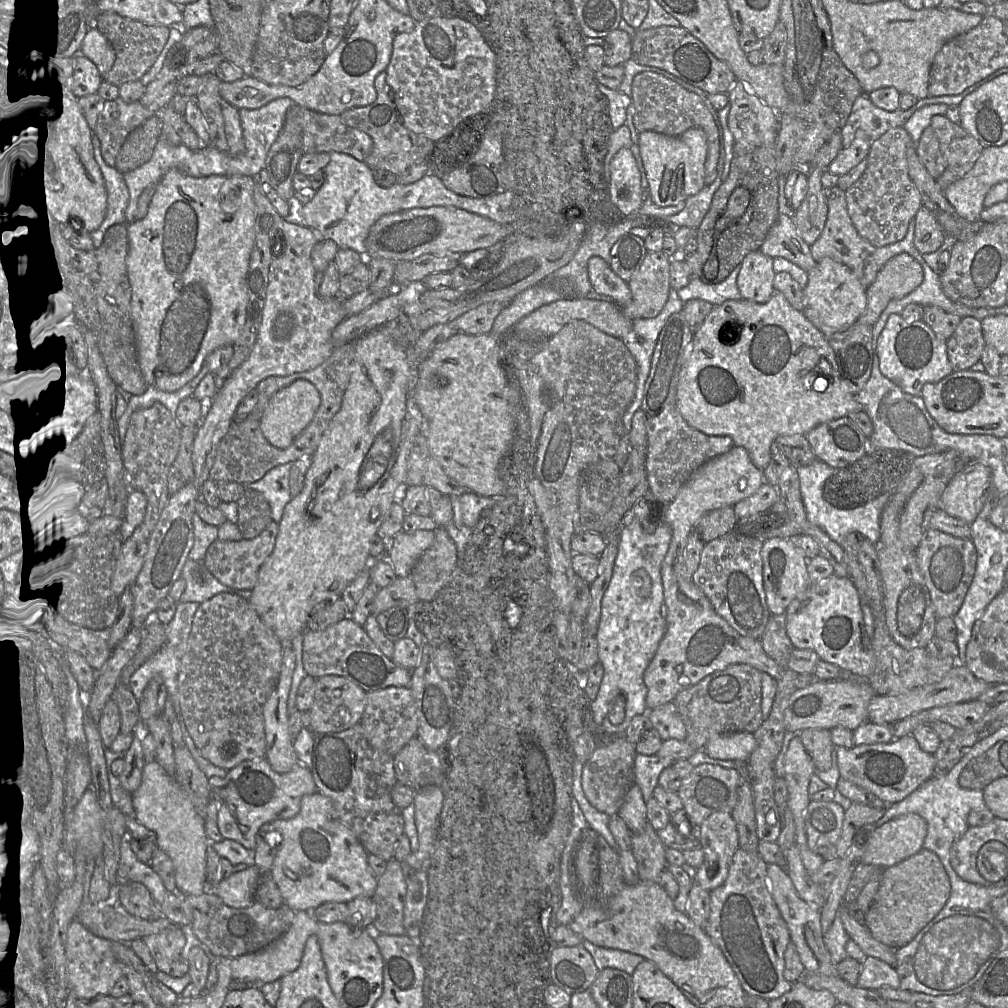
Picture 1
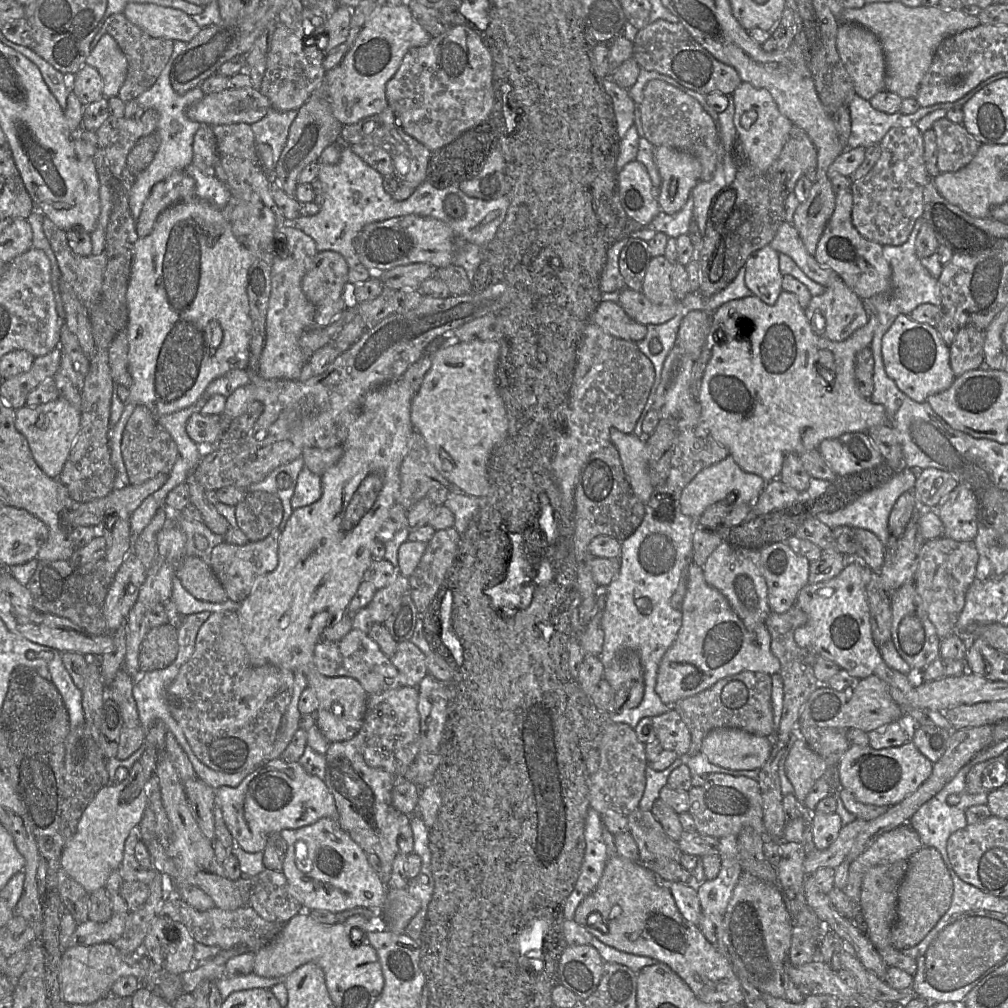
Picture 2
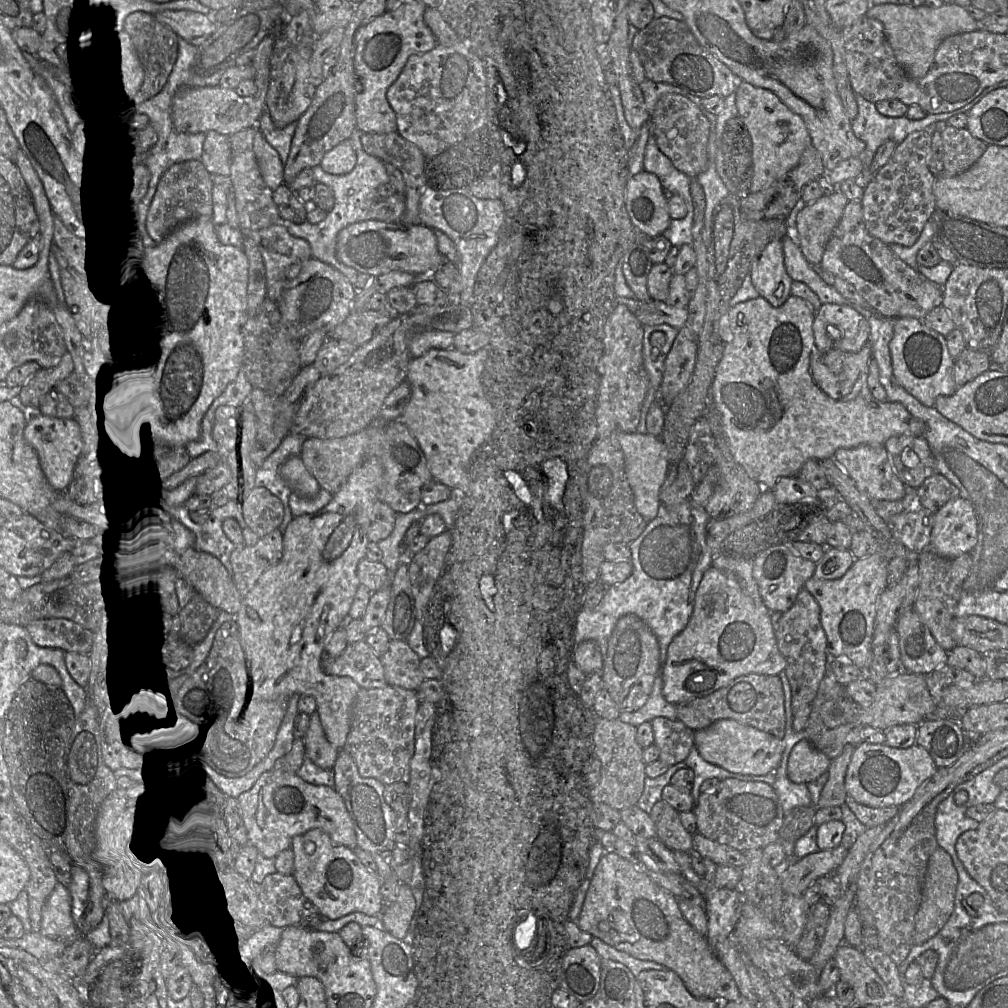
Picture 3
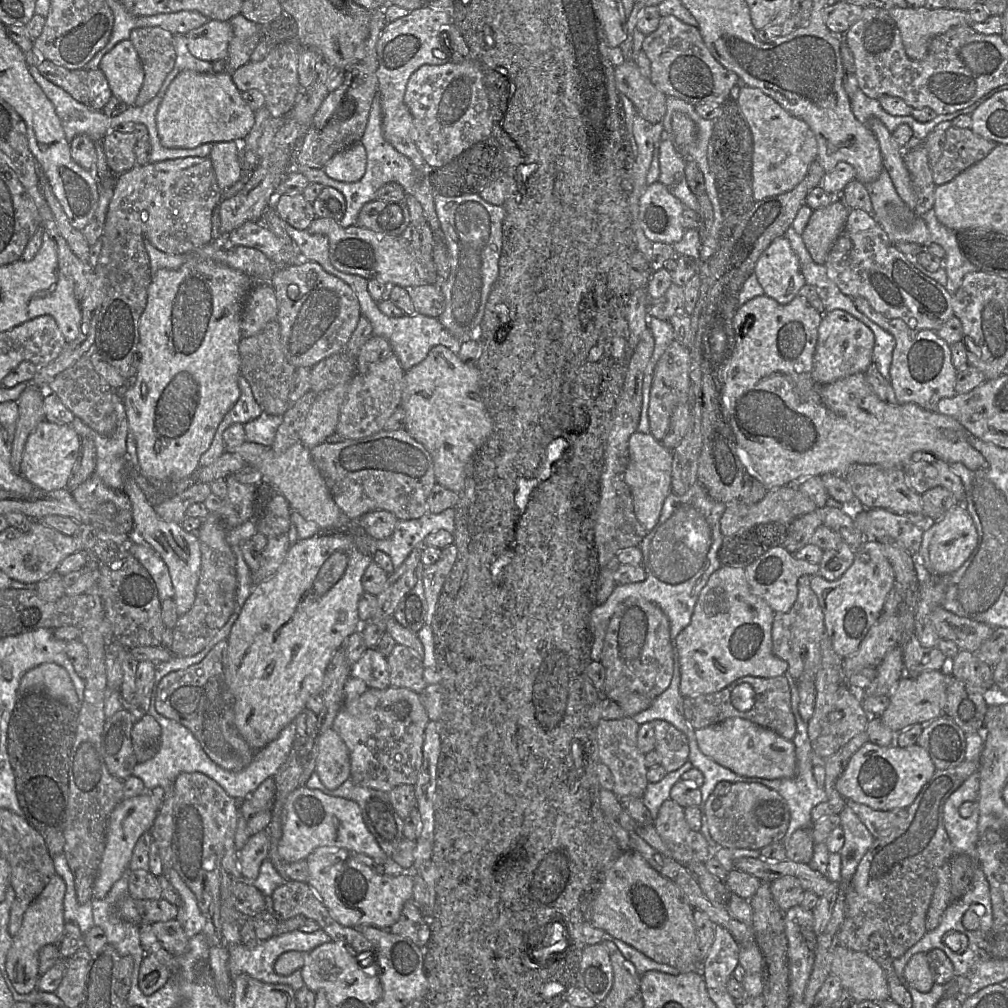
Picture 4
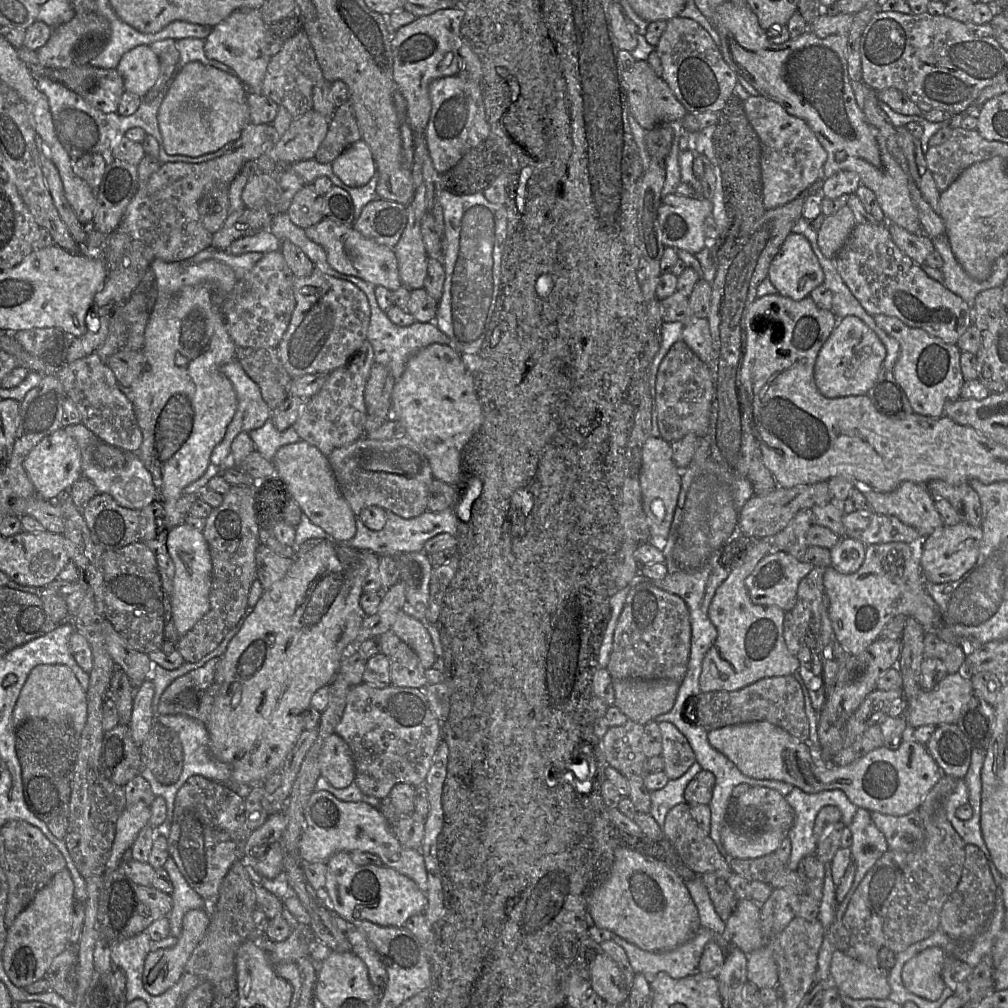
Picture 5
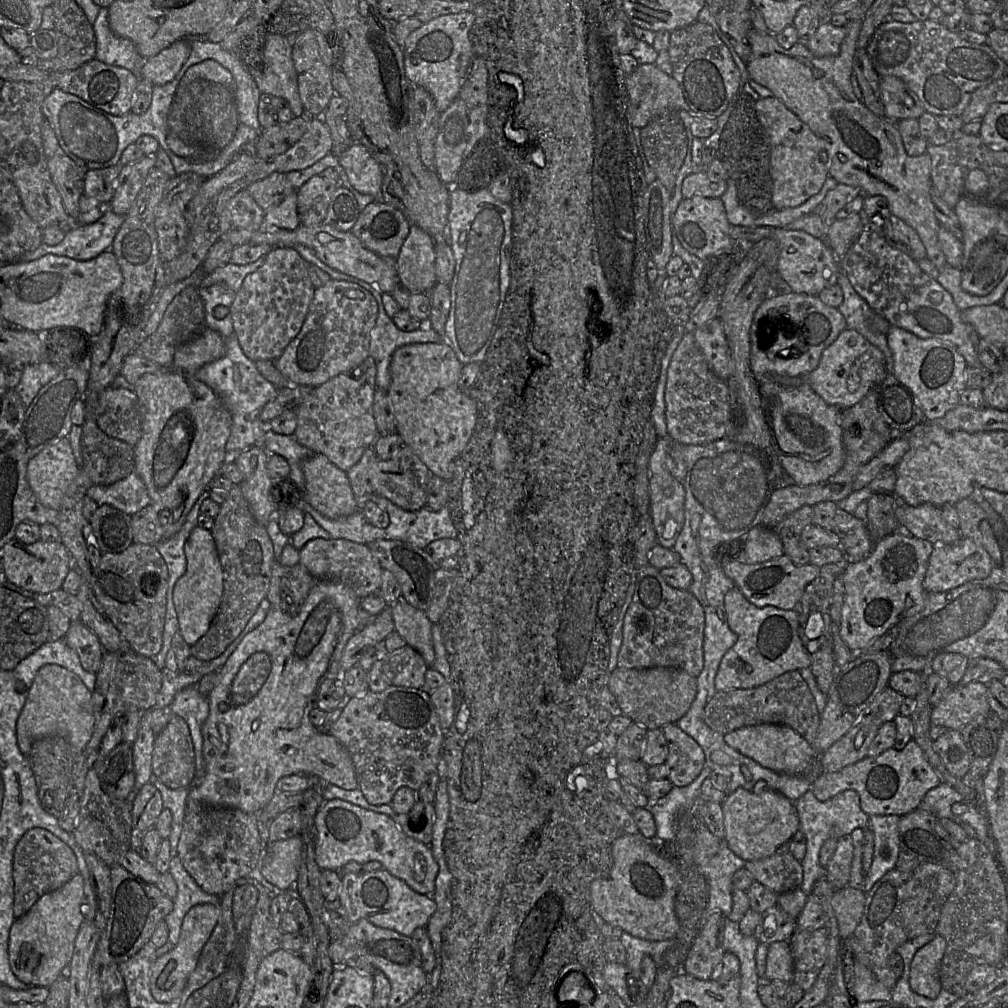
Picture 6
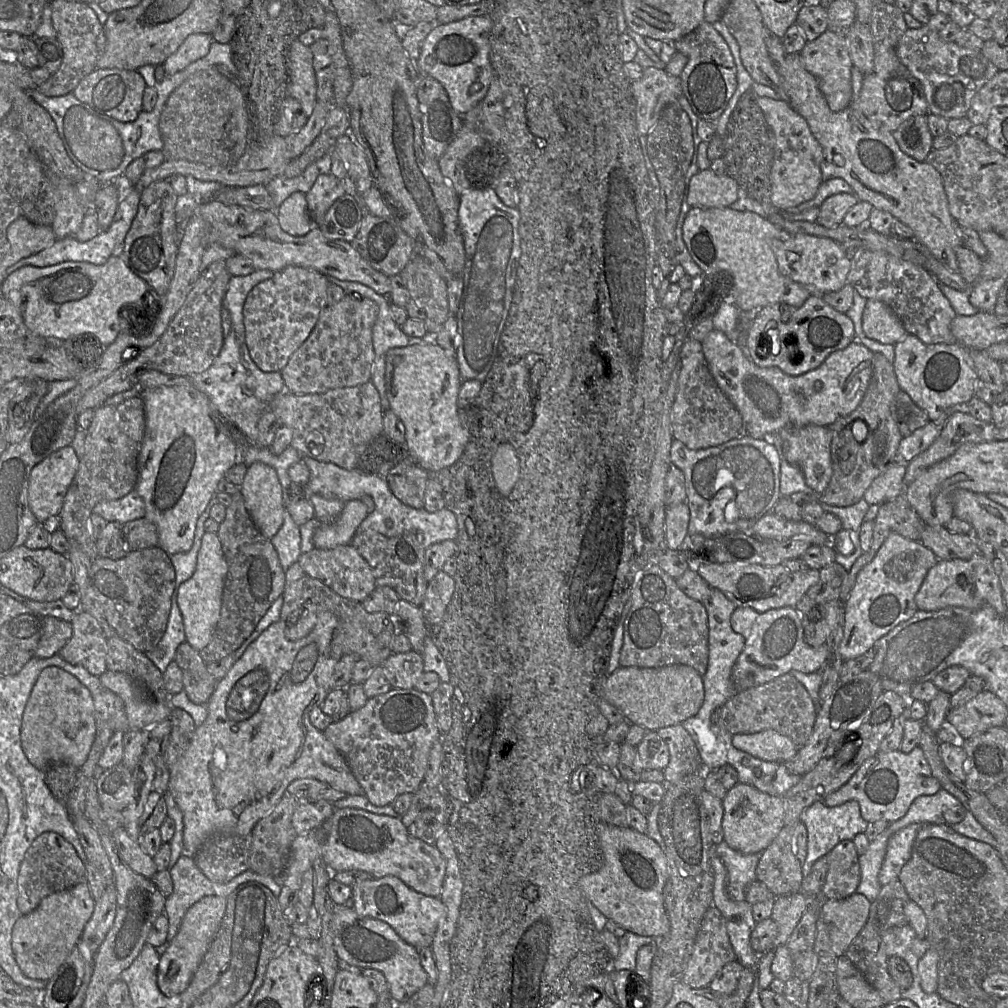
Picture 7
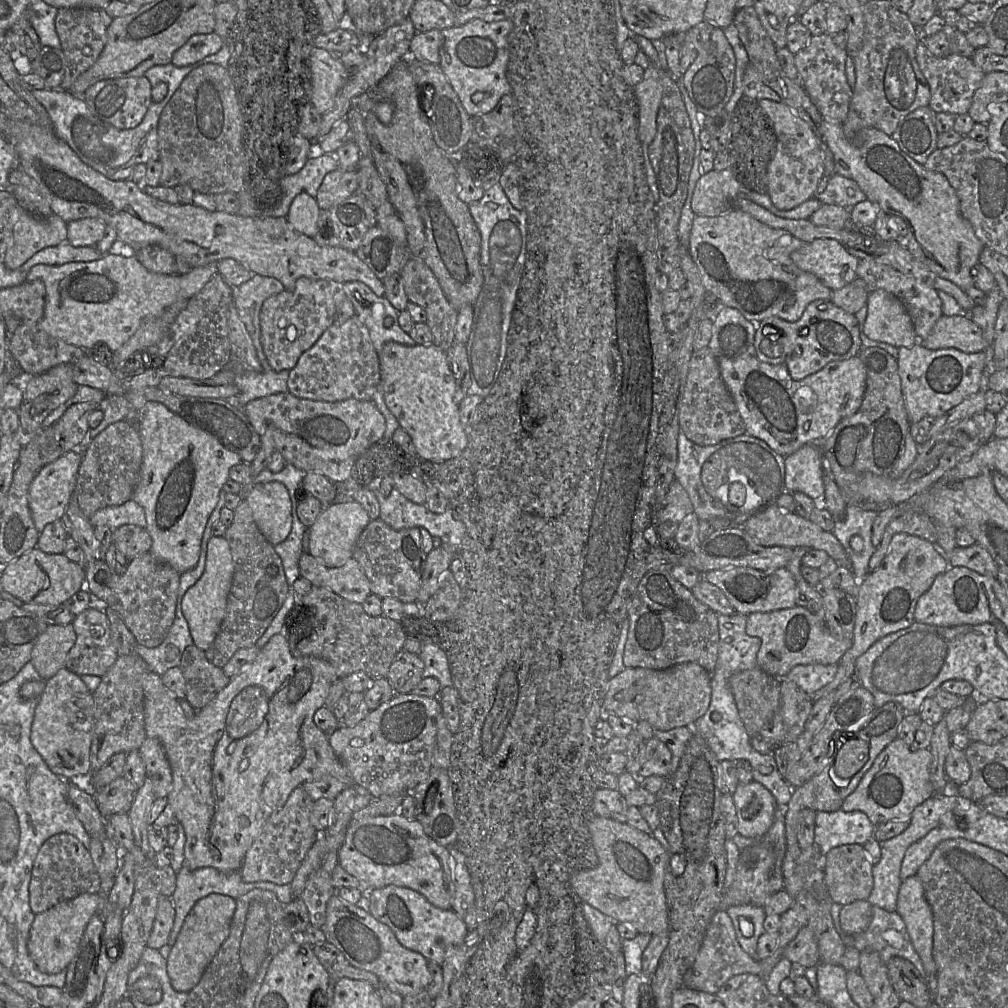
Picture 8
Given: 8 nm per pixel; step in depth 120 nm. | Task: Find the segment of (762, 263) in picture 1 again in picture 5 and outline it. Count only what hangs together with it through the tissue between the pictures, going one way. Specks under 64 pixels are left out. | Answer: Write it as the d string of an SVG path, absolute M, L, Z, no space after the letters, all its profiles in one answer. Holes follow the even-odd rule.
M791 232L772 260L767 278L778 294L800 301L823 284L824 272L809 240Z

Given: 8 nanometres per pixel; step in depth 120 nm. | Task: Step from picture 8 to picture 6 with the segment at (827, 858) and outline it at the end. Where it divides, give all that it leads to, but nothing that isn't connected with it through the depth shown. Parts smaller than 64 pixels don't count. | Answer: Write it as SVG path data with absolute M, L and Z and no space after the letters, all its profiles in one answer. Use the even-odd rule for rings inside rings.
M851 834L838 838L835 852L826 867L826 879L835 890L848 886L853 849Z

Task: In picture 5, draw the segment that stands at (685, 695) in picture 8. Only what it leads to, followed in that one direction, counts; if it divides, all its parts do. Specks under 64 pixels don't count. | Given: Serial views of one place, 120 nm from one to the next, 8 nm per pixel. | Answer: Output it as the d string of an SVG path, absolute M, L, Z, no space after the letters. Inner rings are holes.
M618 679L613 680L613 687L615 706L630 720L644 726L673 708L680 683L671 679Z

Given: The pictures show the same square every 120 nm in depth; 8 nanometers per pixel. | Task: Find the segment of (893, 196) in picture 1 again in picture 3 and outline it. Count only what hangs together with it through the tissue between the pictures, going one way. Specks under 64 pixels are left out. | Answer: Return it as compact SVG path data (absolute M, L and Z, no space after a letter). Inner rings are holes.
M935 123L909 134L897 144L887 163L864 187L861 200L865 226L873 237L884 244L899 244L910 247L918 239L923 226L937 208L933 194L936 176L928 167L932 135L937 131Z

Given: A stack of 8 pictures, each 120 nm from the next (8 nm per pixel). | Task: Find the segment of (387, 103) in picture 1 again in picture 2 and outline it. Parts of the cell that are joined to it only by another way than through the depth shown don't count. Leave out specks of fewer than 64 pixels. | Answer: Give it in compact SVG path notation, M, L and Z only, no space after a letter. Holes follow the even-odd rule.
M390 107L355 124L343 125L341 137L350 144L371 144L388 152L393 163L394 177L400 183L416 189L427 181L426 170L431 151L403 131Z

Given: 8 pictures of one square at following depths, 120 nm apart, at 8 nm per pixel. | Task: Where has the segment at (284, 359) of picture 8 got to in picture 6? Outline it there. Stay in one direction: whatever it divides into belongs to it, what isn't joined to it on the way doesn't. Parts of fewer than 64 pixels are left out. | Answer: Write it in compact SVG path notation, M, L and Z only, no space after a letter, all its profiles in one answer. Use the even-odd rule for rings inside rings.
M273 248L254 272L239 279L229 292L228 313L233 335L244 355L254 363L276 360L300 332L306 315L308 296L314 290L308 278L307 261L293 248Z

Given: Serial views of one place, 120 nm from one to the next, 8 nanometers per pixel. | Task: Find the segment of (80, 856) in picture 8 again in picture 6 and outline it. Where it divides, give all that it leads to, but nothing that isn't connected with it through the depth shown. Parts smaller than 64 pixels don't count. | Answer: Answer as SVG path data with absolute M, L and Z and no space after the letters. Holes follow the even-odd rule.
M43 828L28 830L15 846L13 855L12 910L15 919L24 915L43 894L58 889L77 874L77 858L65 843Z

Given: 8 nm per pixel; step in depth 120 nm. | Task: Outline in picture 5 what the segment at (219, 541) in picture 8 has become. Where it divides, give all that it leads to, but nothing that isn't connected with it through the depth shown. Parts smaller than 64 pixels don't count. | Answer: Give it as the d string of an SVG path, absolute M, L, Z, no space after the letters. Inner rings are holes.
M181 523L166 531L168 549L176 564L172 620L179 636L184 636L210 609L212 560L209 545L202 532Z

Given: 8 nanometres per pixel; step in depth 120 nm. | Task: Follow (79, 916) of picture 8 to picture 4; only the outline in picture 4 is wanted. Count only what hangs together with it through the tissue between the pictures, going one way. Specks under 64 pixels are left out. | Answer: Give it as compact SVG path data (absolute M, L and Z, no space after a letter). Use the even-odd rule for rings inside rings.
M55 873L40 894L27 907L21 927L18 933L13 936L12 944L6 957L5 969L13 988L19 994L27 994L37 990L39 950L43 946L54 944L64 931L63 900L65 892L65 881Z

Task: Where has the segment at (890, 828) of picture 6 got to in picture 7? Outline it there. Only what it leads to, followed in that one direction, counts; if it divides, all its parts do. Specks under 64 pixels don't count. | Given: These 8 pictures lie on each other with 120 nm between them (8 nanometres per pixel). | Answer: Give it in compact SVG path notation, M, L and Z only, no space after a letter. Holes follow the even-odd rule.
M911 824L895 832L889 838L879 873L879 883L882 886L899 879L902 867L911 857L913 841L921 826L920 824Z

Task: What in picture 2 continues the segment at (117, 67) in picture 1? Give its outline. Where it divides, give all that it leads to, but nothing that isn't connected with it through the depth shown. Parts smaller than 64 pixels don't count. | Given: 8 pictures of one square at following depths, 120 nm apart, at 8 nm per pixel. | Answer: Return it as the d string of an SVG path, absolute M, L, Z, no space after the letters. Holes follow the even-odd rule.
M122 13L113 14L103 20L100 30L91 43L91 49L105 33L115 39L127 60L127 75L119 90L118 97L124 103L135 100L155 84L172 54L173 41L164 37L150 36L131 23Z

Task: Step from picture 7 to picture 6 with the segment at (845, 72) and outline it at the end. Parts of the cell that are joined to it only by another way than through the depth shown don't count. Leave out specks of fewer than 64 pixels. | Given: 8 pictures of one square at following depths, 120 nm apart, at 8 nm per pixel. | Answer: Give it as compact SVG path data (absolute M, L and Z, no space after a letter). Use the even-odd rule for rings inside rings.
M822 20L814 35L806 41L806 45L816 56L834 56L839 53L846 34L846 25L834 26L829 21Z

